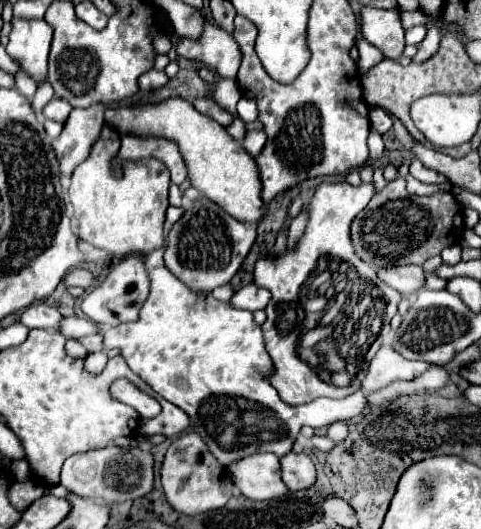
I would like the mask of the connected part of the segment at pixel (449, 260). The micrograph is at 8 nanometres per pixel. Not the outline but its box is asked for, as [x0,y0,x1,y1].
[441,244,462,265]

